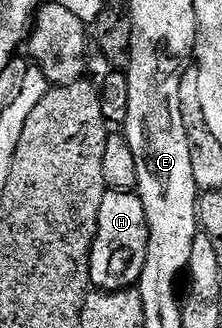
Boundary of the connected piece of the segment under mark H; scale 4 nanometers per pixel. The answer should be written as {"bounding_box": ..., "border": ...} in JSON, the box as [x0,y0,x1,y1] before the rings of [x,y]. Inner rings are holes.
{"bounding_box":[90,190,148,290],"border":[[[108,190],[102,196],[102,208],[98,208],[98,232],[90,252],[90,283],[96,290],[130,290],[139,283],[146,268],[148,255],[148,221],[146,208],[139,193]]]}

